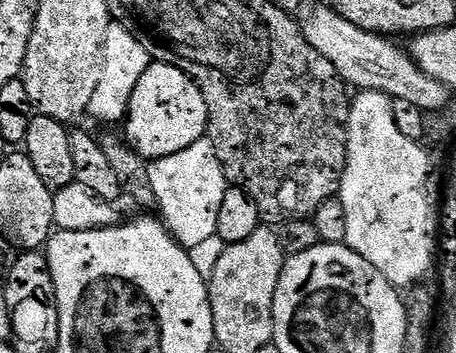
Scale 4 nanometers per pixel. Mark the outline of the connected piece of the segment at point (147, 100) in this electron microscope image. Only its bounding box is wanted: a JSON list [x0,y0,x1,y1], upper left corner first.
[122,61,207,161]

